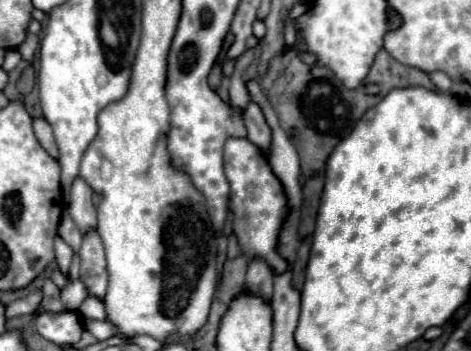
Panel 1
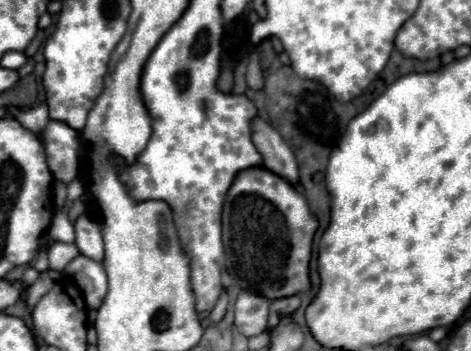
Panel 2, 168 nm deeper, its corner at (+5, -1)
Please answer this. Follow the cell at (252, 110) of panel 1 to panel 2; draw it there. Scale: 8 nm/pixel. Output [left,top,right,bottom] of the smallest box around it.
[252,118,298,184]

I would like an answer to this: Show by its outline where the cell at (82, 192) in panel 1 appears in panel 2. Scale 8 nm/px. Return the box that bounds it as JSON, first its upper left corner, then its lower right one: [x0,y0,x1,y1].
[74,216,104,262]

